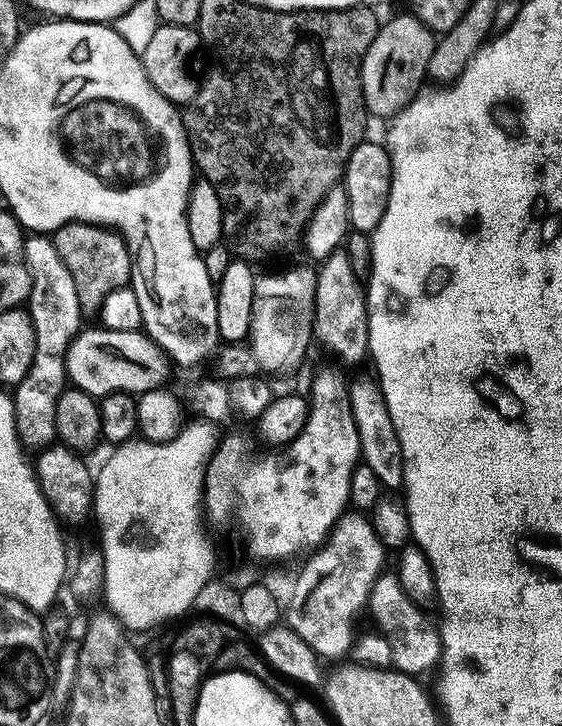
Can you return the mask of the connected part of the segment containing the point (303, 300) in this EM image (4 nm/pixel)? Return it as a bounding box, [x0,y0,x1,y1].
[247,268,316,376]

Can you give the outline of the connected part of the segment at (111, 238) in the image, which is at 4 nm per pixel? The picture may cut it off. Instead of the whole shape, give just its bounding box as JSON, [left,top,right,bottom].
[50,224,132,313]

